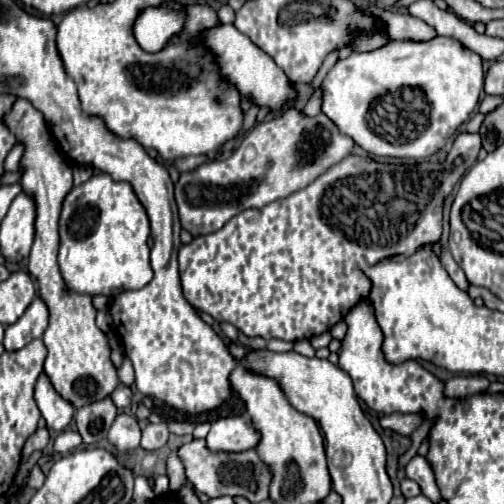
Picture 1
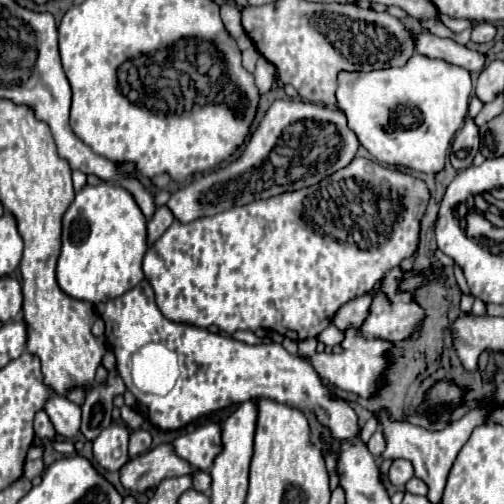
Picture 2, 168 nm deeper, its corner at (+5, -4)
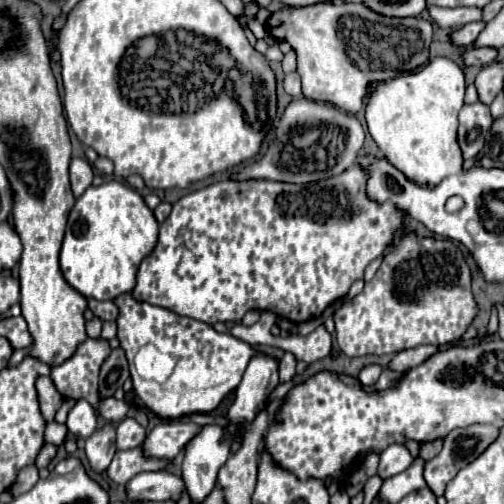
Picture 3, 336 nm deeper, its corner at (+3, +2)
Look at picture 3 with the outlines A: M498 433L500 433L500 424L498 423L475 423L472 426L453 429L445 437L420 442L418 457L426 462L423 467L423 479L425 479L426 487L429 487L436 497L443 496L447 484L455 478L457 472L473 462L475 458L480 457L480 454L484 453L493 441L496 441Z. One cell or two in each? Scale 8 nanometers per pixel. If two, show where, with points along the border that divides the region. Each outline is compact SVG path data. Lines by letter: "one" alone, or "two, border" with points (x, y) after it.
A: two, border (444, 437), (440, 451), (426, 462)

